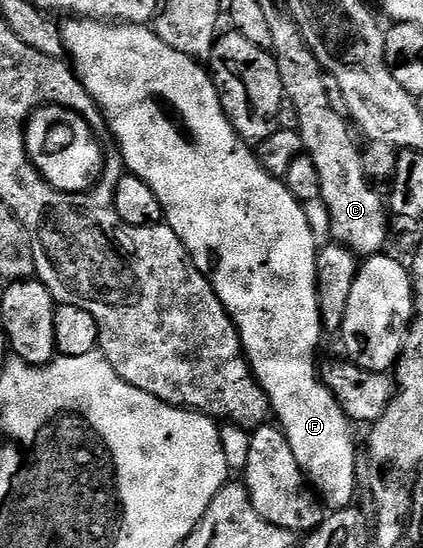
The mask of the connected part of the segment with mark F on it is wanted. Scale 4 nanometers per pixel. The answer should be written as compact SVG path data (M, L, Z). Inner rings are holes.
M68 19L61 24L60 34L64 40L65 54L70 58L70 64L76 71L76 77L90 91L96 106L104 113L108 121L108 130L116 141L116 148L124 156L124 167L138 179L150 183L154 195L158 195L158 203L164 208L164 221L178 235L186 251L192 256L192 262L208 278L224 310L236 324L240 342L244 348L244 356L248 358L248 366L256 376L256 382L266 391L269 403L272 404L272 413L283 429L286 439L290 443L290 451L294 451L294 459L298 459L300 470L305 478L314 486L321 502L329 510L347 509L353 504L356 497L356 441L352 438L353 422L342 411L342 407L334 399L331 391L320 382L318 376L318 356L316 348L320 345L320 308L318 307L318 291L316 290L316 250L314 236L311 235L310 226L306 221L304 206L297 201L293 193L279 177L271 177L256 158L255 152L250 148L249 142L241 139L228 122L227 115L220 102L216 84L212 81L211 72L201 62L193 57L182 55L182 51L174 51L174 47L166 47L162 39L147 24L129 25L127 23L113 23L107 19Z

